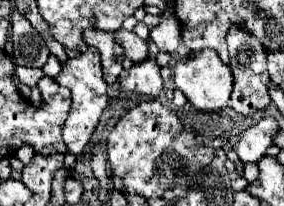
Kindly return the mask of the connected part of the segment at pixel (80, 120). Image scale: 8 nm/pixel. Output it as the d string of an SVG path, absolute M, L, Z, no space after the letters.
M90 47L88 51L80 53L80 57L70 59L64 65L64 69L60 71L60 75L54 77L54 81L62 87L68 87L72 93L72 109L70 109L70 115L68 115L64 127L62 127L62 139L64 139L70 153L80 155L82 149L90 143L94 127L98 125L98 119L100 119L104 107L108 105L108 93L106 93L108 85L102 79L102 67L100 67L98 51L94 51Z

